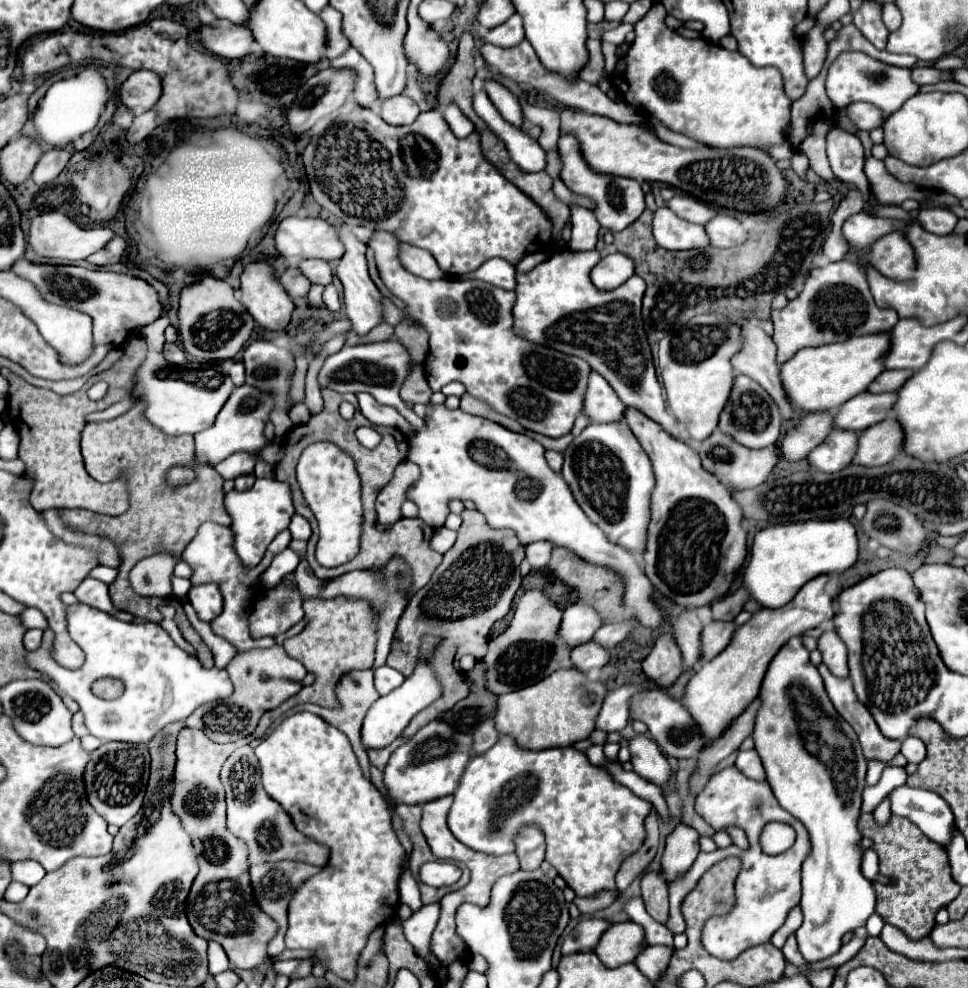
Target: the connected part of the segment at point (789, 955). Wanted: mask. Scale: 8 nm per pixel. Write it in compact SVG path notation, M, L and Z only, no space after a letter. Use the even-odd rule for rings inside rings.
M789 936L789 938L787 938L787 944L783 946L783 954L785 954L785 958L787 958L789 962L793 962L801 972L805 972L805 970L803 970L805 960L803 960L803 956L799 954L799 950L797 950L797 942L795 942L795 938L793 938L793 936Z

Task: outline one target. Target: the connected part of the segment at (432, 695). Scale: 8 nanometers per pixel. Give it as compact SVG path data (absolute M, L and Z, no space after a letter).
M419 664L413 672L413 676L405 678L405 682L395 688L393 692L389 692L387 696L375 700L375 704L369 708L365 720L363 720L363 728L361 728L361 742L365 750L377 750L377 748L385 748L389 746L395 738L401 736L401 732L405 730L405 726L409 724L409 720L421 712L423 708L427 708L431 702L435 702L441 696L441 686L435 680L431 668L427 664Z

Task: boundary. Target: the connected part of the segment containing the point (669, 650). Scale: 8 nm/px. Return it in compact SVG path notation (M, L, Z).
M663 634L643 660L643 674L659 688L669 688L681 674L681 652L669 634Z

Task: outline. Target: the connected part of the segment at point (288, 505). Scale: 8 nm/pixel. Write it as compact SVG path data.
M257 478L253 488L247 492L231 490L225 496L225 510L233 520L231 530L233 530L235 554L239 556L245 568L255 568L261 562L265 548L281 530L289 526L291 516L295 514L291 488L287 486L287 482L279 482L275 478Z

